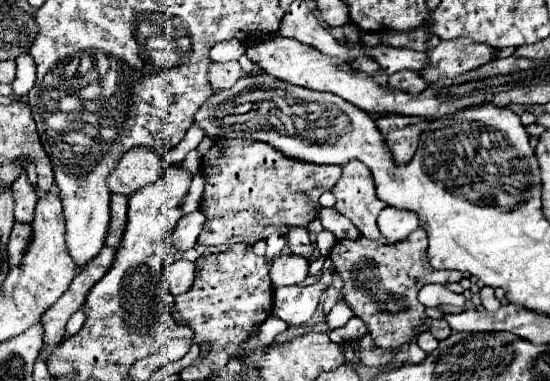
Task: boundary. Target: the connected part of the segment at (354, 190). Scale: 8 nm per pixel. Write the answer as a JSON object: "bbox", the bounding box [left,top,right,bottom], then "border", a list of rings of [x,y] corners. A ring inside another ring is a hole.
{"bbox":[332,159,390,243],"border":[[[352,159],[342,169],[342,177],[332,187],[332,195],[336,197],[334,207],[342,211],[342,215],[346,215],[364,237],[390,243],[376,227],[376,217],[386,207],[386,203],[376,197],[372,173],[364,163],[358,163],[358,159]]]}

